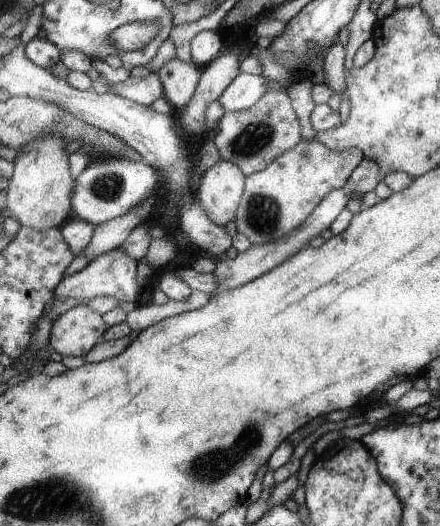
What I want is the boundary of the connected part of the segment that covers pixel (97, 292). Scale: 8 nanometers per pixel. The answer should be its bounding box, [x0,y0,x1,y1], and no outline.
[54,247,141,303]

